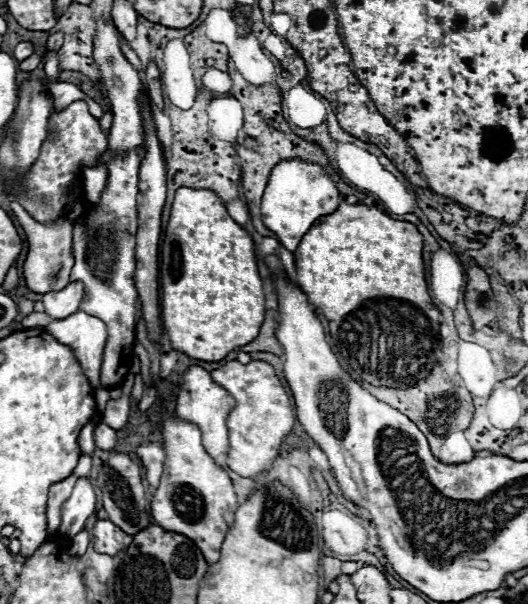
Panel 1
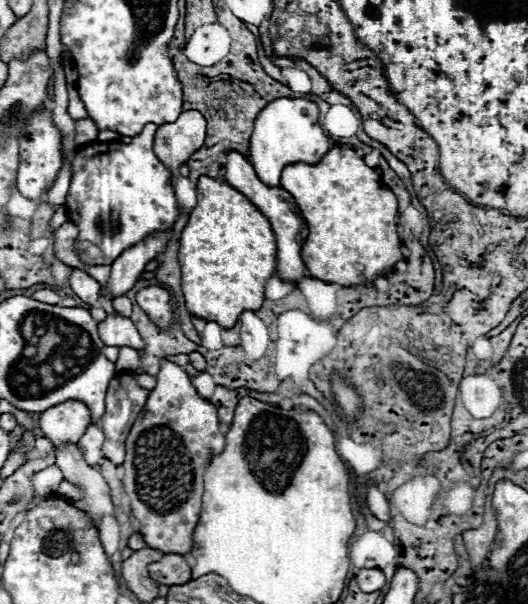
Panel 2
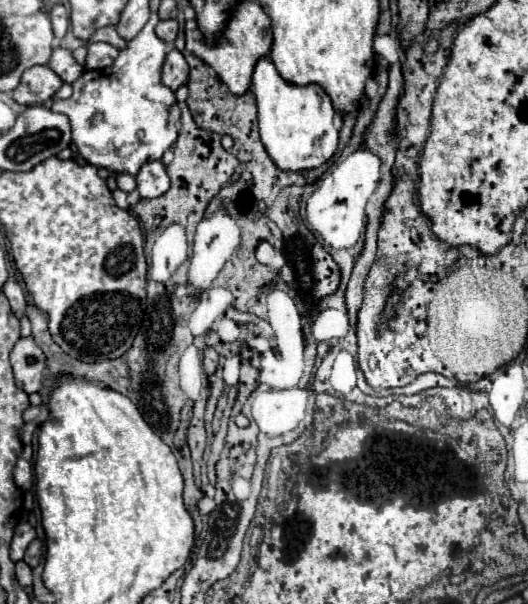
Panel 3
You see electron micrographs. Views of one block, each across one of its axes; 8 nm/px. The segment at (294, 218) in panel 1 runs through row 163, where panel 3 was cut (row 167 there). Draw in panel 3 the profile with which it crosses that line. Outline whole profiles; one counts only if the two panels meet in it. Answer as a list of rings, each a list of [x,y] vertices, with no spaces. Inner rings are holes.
[[[268,56],[258,60],[250,92],[258,102],[260,140],[266,146],[270,158],[282,170],[306,170],[316,168],[332,158],[338,148],[338,130],[334,126],[334,106],[330,96],[318,84],[298,86],[280,76]]]

